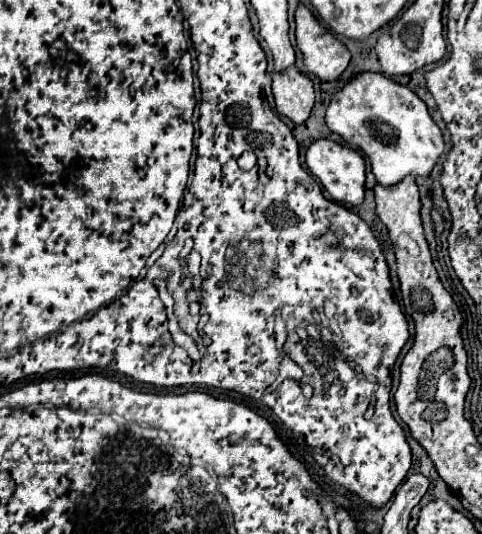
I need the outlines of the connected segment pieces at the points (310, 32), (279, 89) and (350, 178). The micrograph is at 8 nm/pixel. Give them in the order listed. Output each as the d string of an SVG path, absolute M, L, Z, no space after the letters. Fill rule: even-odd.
M306 6L296 8L296 44L304 54L308 72L324 82L334 82L350 62L348 48L336 40Z
M296 66L286 72L274 72L272 94L276 100L276 110L290 118L294 124L304 124L314 106L314 86L312 80L302 74Z
M316 140L310 144L310 148L306 152L306 166L322 182L322 186L328 190L328 194L332 196L334 202L346 204L346 206L360 206L364 202L366 164L364 164L364 158L356 150L342 146L334 140Z

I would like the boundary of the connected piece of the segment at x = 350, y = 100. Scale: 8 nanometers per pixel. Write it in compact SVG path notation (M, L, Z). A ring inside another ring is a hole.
M376 72L358 74L332 98L326 110L326 124L346 144L368 156L378 184L386 188L406 176L428 178L444 152L444 134L428 114L426 104L406 86Z

